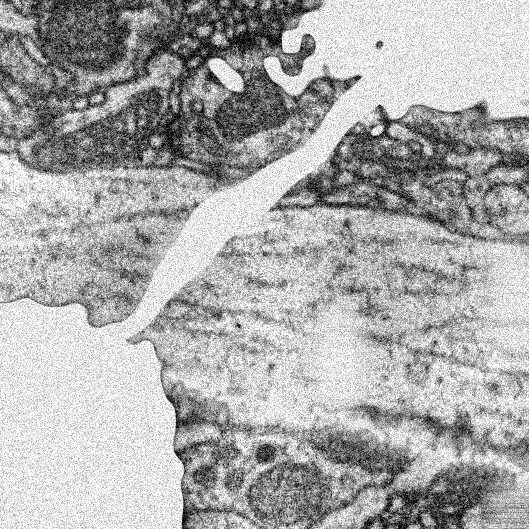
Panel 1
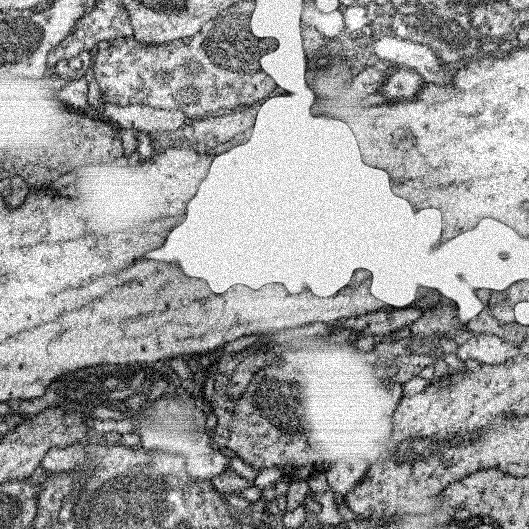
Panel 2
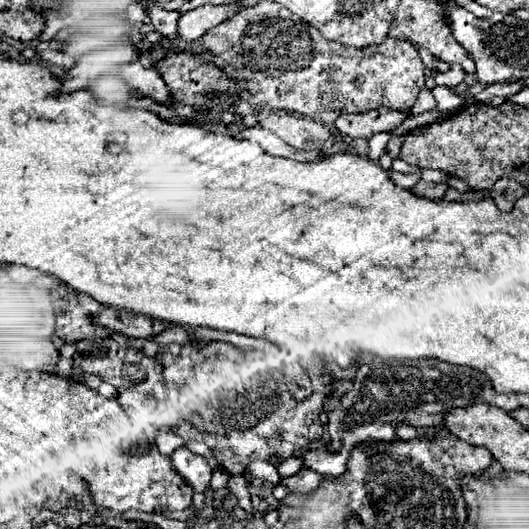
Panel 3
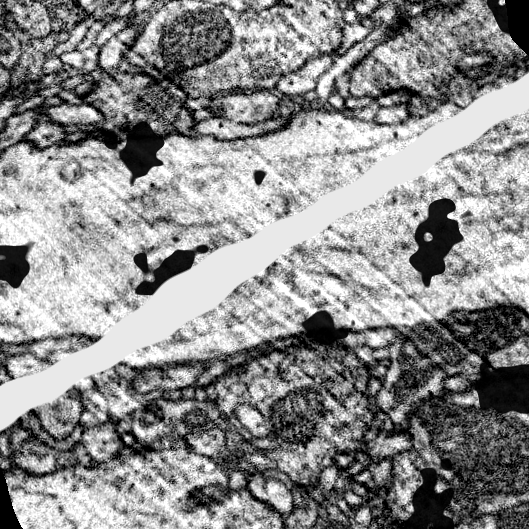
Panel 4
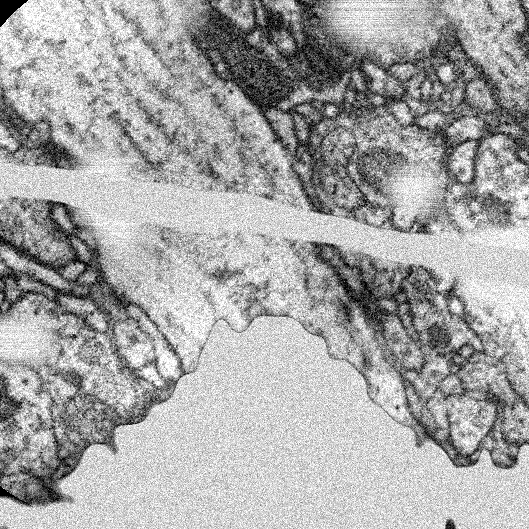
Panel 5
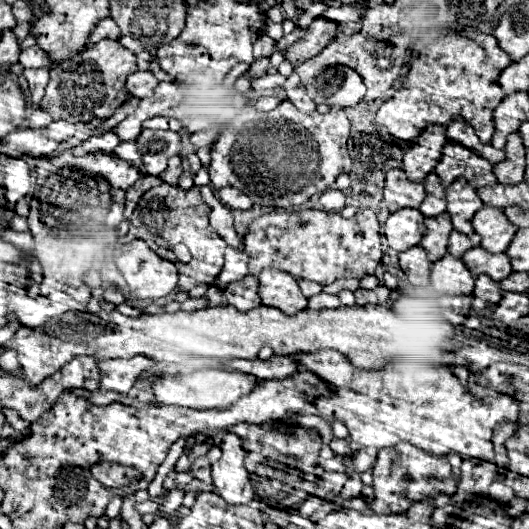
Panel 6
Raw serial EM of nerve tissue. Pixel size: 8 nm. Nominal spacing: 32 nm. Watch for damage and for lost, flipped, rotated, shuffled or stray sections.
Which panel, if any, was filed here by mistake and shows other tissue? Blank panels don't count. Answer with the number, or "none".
6

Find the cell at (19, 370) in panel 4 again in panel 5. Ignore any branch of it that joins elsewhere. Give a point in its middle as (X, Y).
(472, 417)

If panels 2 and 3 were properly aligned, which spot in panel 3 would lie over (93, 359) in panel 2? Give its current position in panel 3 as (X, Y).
(443, 355)

